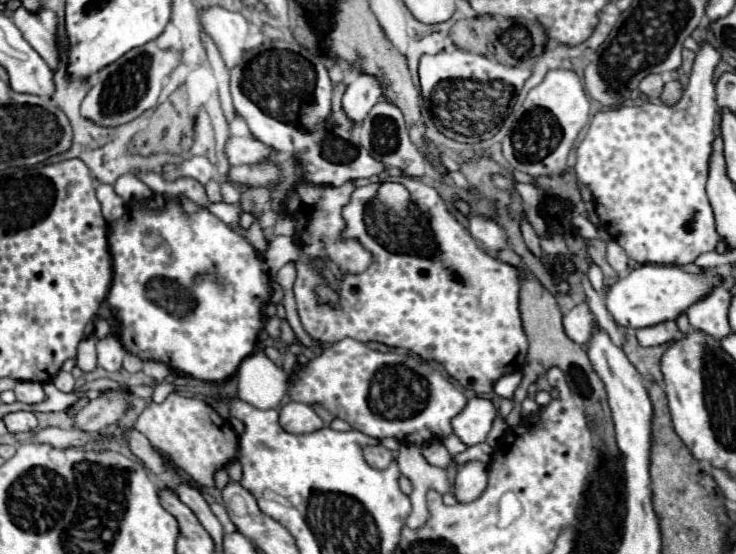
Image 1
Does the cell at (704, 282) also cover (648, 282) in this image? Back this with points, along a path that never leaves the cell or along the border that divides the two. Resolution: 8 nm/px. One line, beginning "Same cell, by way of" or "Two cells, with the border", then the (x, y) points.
Same cell, by way of (648, 276)

